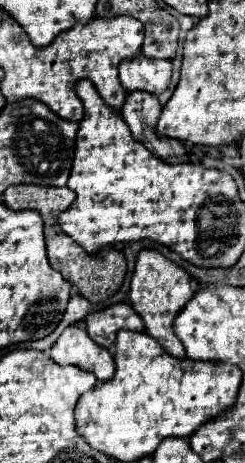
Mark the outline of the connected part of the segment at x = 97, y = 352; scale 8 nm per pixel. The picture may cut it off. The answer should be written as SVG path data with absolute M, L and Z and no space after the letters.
M84 324L68 326L48 354L58 364L74 364L78 368L94 372L100 382L110 380L116 370L112 354L90 340Z

